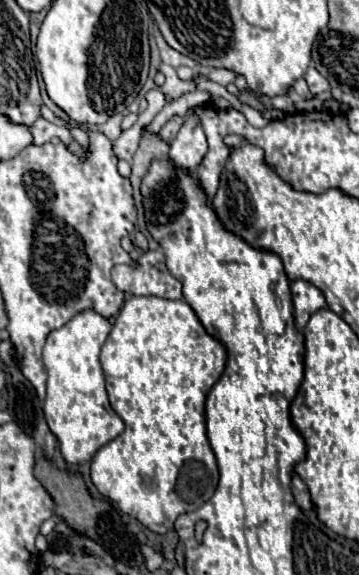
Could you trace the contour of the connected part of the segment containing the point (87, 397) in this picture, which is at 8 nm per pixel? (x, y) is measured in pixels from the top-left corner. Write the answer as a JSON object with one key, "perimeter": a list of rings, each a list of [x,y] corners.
{"perimeter":[[[93,310],[73,316],[63,328],[47,336],[43,362],[47,370],[47,398],[43,404],[49,430],[57,436],[67,464],[91,462],[95,452],[123,432],[123,420],[113,412],[105,392],[99,350],[111,332],[109,320]]]}

